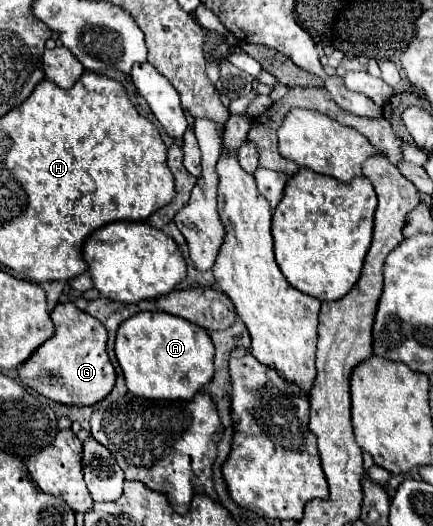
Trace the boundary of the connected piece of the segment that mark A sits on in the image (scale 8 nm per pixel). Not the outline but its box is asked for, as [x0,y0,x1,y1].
[114,311,214,399]

